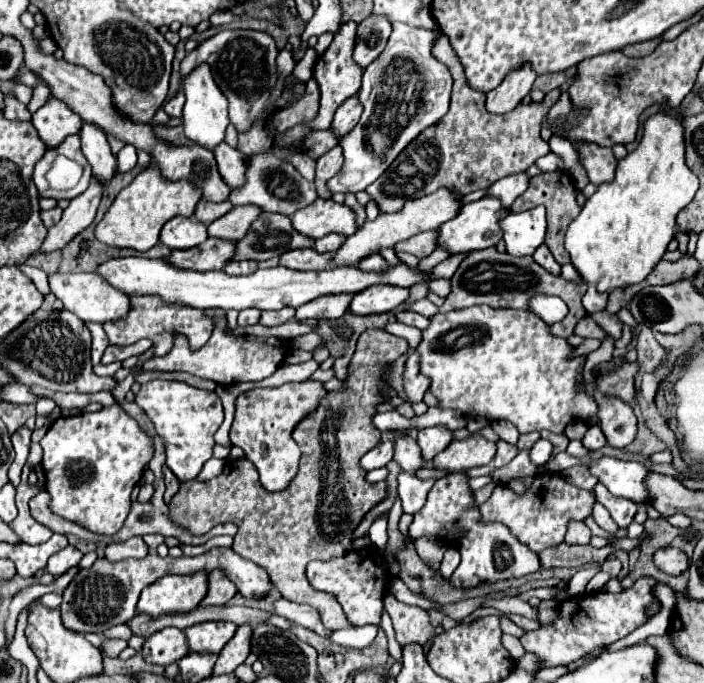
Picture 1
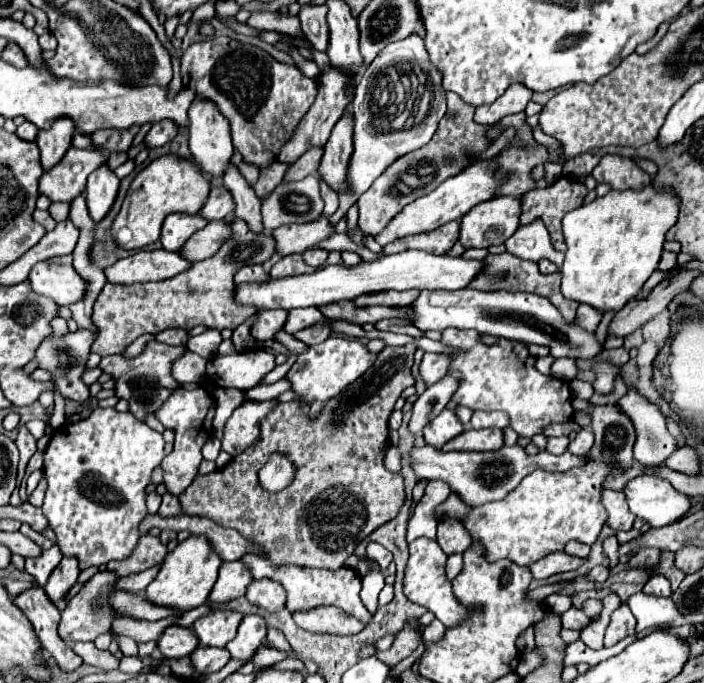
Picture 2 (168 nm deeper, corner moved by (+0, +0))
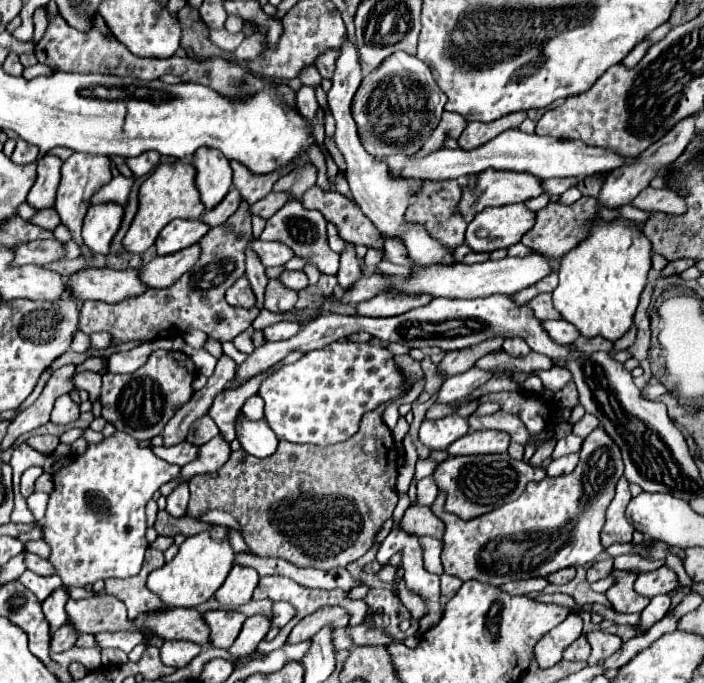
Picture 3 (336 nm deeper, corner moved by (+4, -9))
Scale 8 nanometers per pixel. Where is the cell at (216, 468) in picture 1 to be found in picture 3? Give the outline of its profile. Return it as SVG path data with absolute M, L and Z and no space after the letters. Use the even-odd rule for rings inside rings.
M114 432L98 444L88 444L84 454L70 456L68 462L52 474L54 490L50 492L48 510L42 520L44 542L52 548L48 560L56 568L56 574L62 578L62 582L66 586L84 586L94 584L96 580L130 578L138 574L144 560L144 552L148 548L144 536L146 502L152 500L154 492L162 484L178 480L180 472L180 466L168 464L166 460L158 458L150 446L142 446L136 438L132 438L126 432Z

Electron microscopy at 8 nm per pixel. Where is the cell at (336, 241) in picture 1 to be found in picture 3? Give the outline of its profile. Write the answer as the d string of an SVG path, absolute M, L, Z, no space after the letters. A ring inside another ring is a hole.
M284 270L280 280L284 286L290 286L292 290L302 290L304 286L308 286L308 276L304 270Z

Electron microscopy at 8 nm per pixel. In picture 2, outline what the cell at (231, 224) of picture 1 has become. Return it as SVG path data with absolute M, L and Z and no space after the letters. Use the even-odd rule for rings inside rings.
M228 217L222 221L210 221L204 229L194 233L194 237L190 237L190 241L186 241L184 249L180 249L178 253L186 255L188 261L196 263L214 255L220 249L220 245L226 241L226 237L230 237Z

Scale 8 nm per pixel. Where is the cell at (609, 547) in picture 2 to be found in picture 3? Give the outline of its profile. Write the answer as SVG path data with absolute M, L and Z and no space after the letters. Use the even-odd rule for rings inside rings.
M614 568L612 578L614 578L614 584L608 588L606 596L612 602L612 608L616 612L642 612L648 606L650 598L636 594L632 588L632 584L636 580L634 572Z

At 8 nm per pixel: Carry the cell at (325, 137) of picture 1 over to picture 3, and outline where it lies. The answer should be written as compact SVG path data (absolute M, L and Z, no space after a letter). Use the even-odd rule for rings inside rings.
M270 192L266 198L262 198L260 202L256 202L252 208L250 208L250 212L252 214L258 214L258 216L262 216L262 218L270 218L272 214L276 214L284 204L286 204L286 198L288 198L288 194L286 192Z

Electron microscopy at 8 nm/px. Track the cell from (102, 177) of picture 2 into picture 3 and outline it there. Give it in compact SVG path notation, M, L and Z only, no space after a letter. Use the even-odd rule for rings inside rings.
M102 202L102 204L90 206L84 218L82 238L94 254L108 254L110 238L120 228L122 214L124 214L124 208L116 202Z

